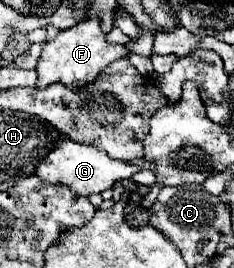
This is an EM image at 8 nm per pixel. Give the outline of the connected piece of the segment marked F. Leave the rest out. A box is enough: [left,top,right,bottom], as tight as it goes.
[37,16,129,88]

